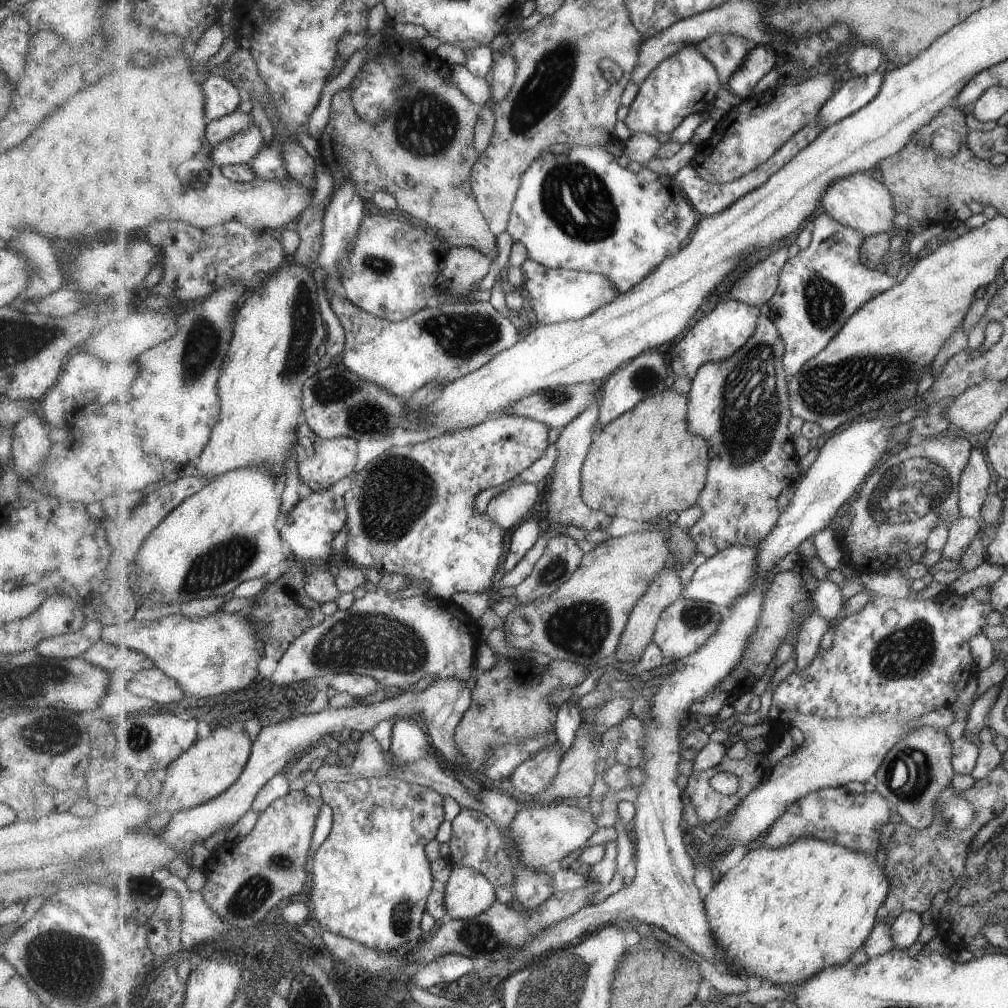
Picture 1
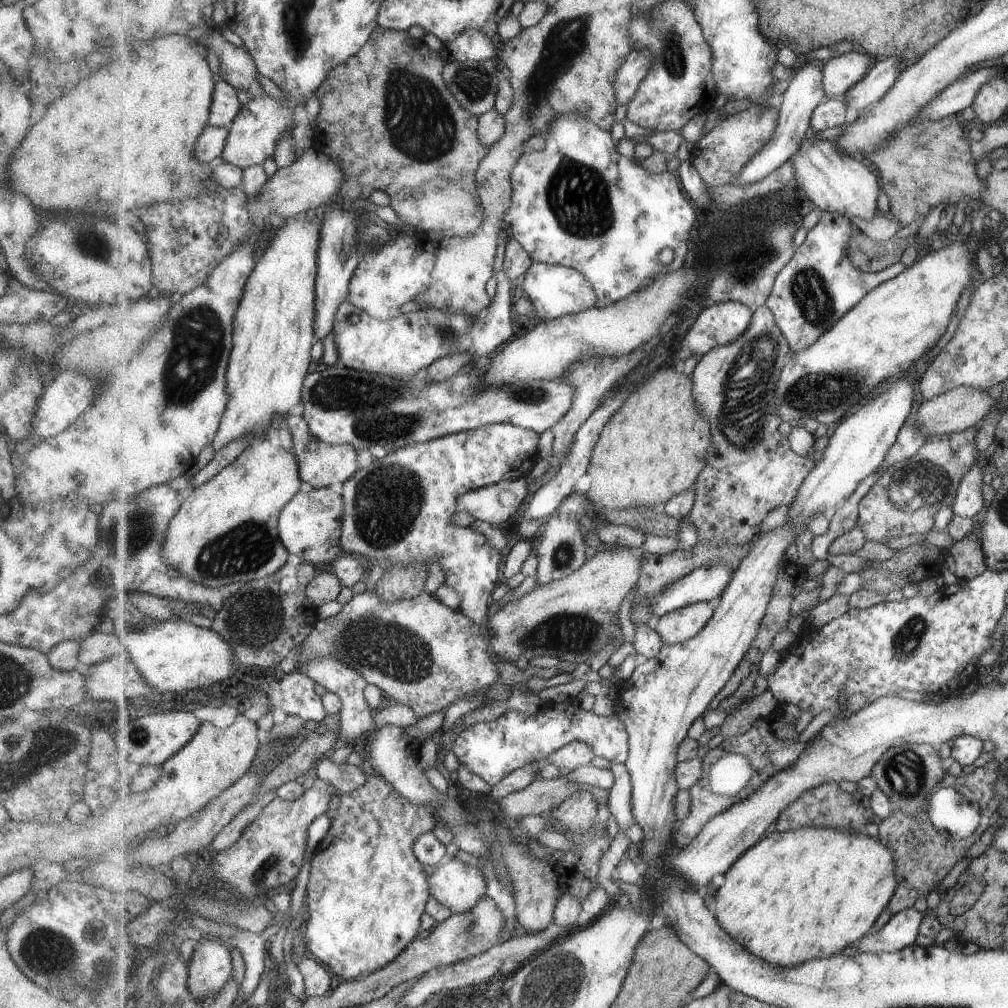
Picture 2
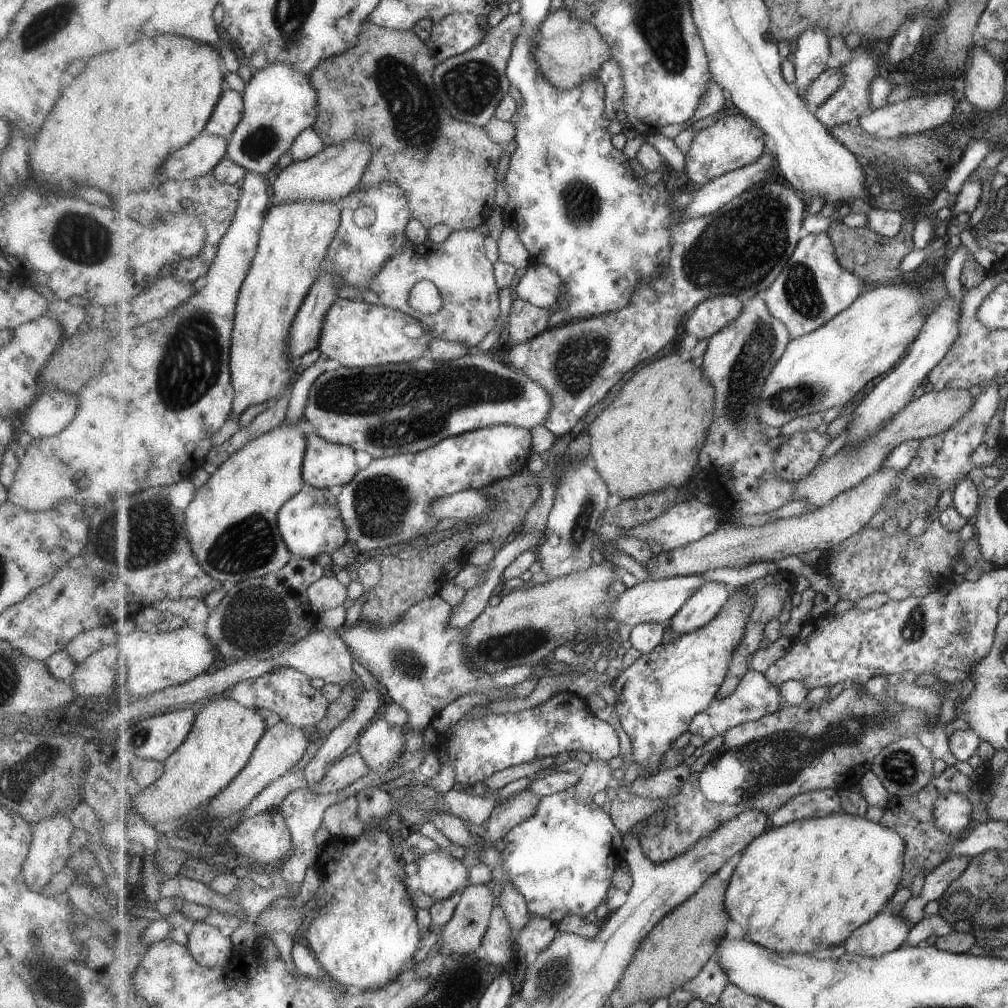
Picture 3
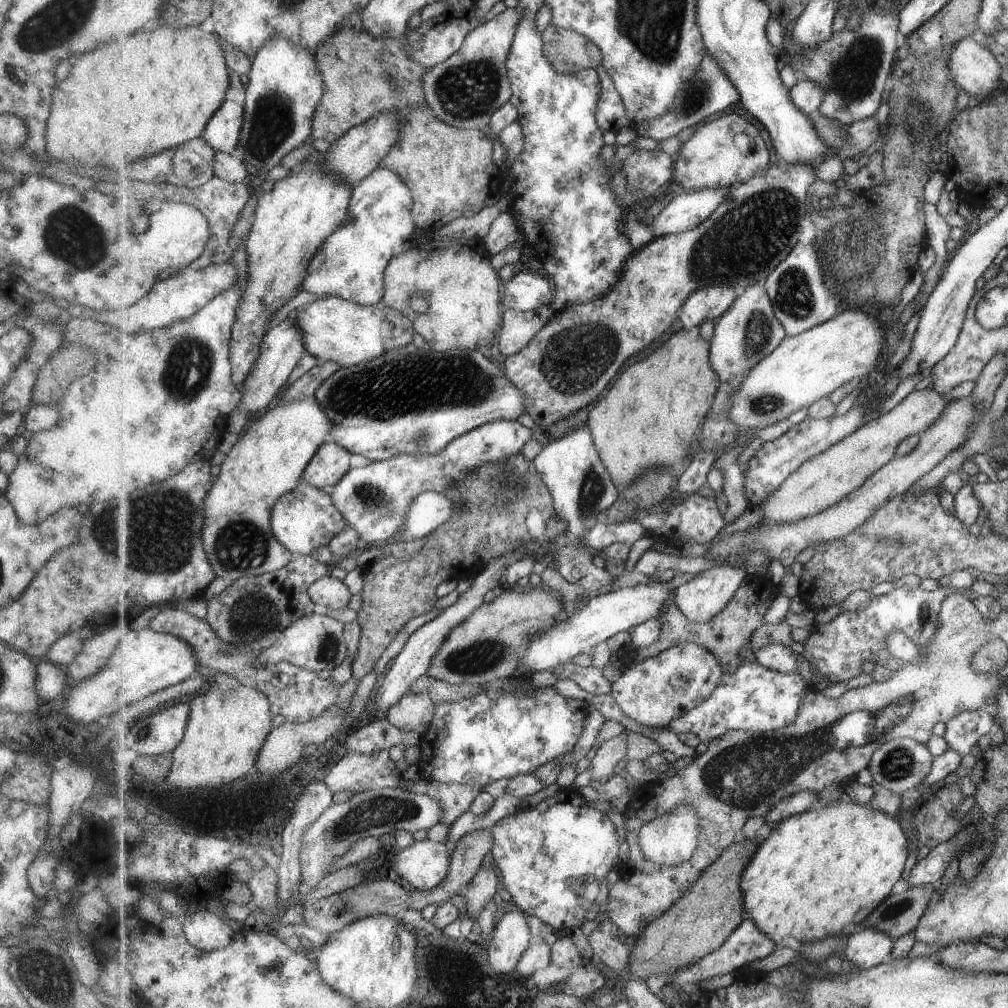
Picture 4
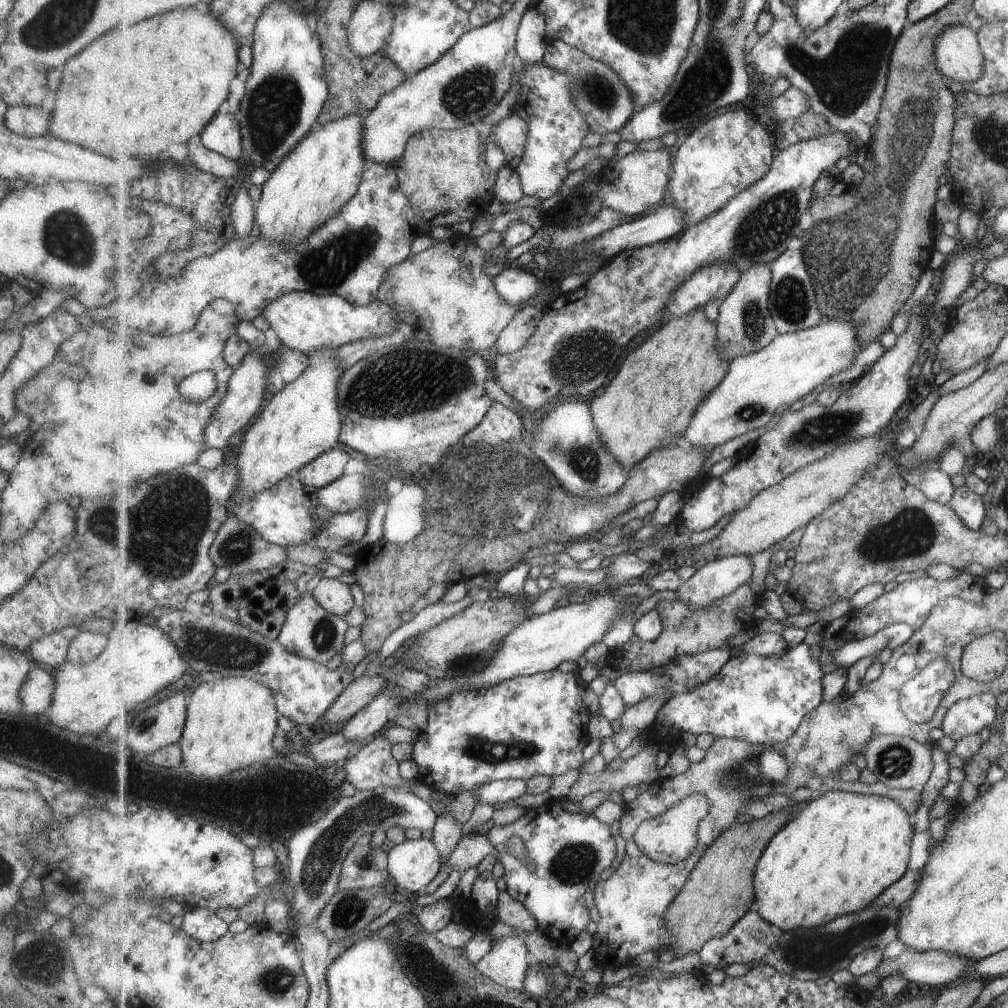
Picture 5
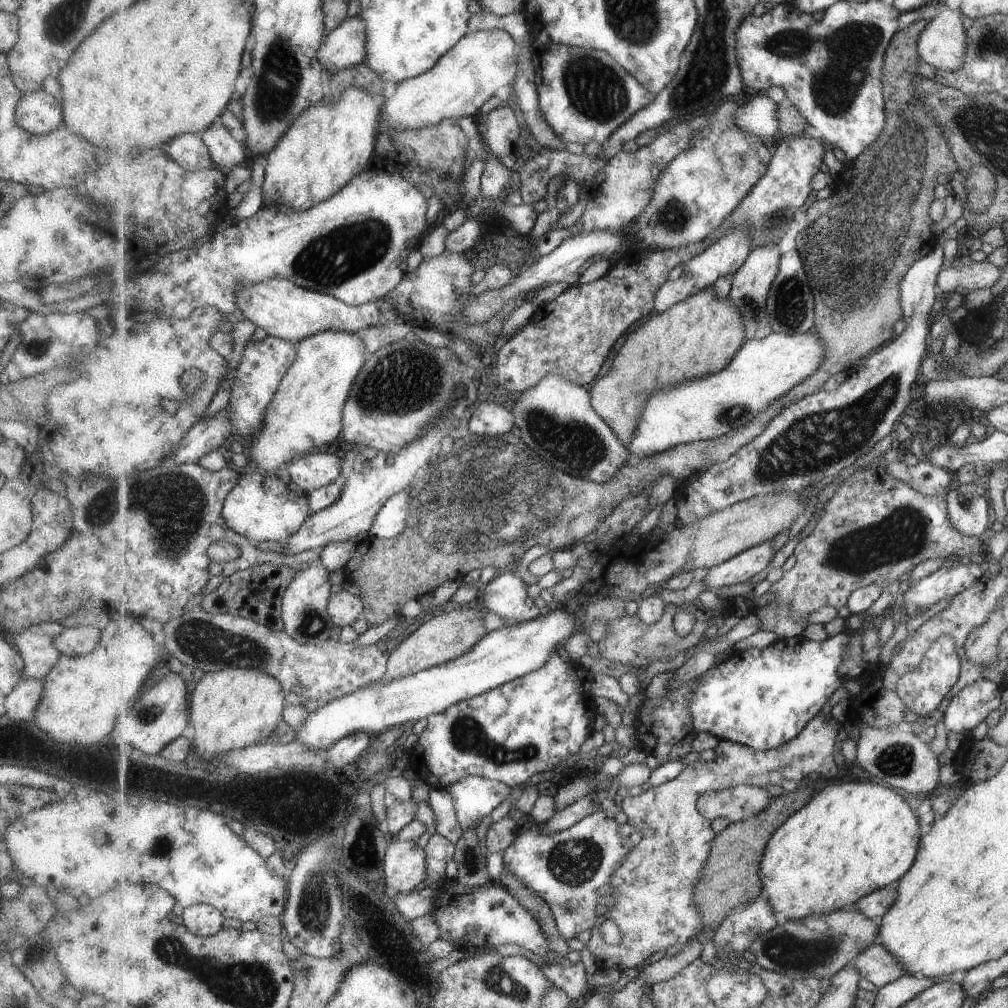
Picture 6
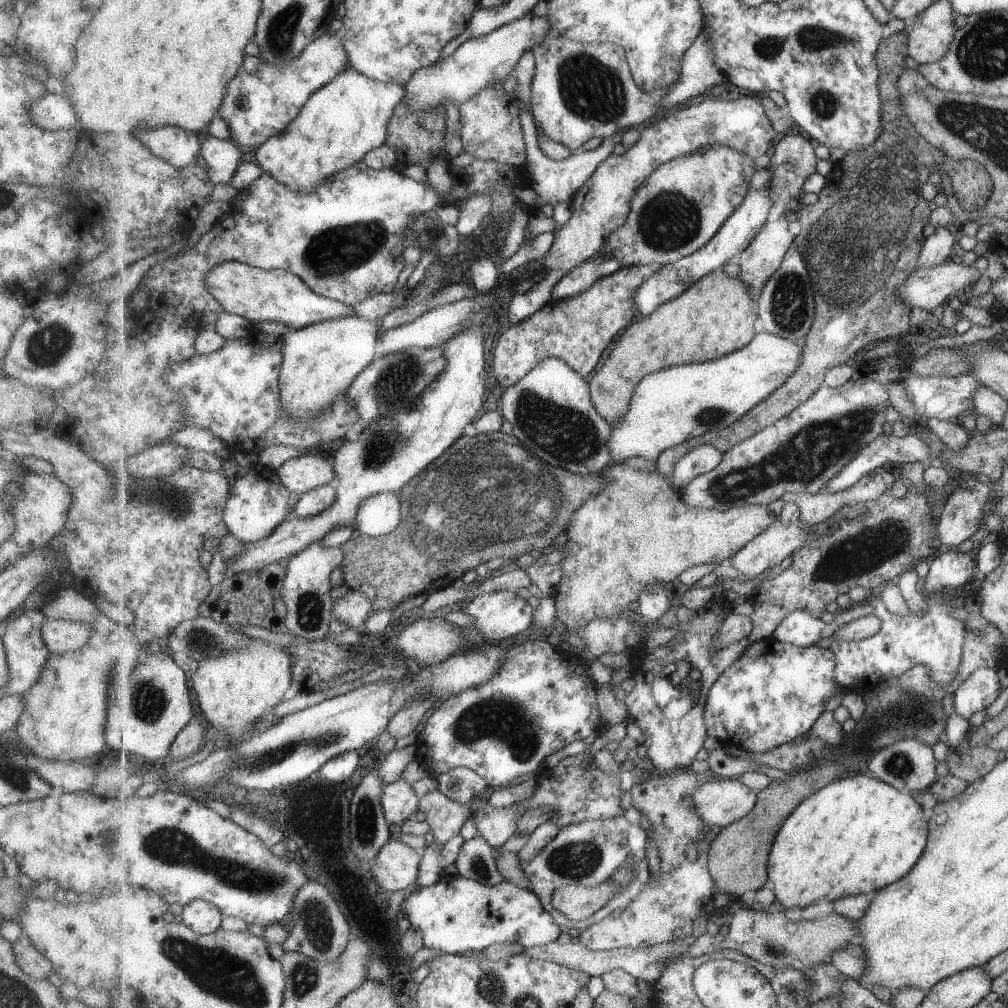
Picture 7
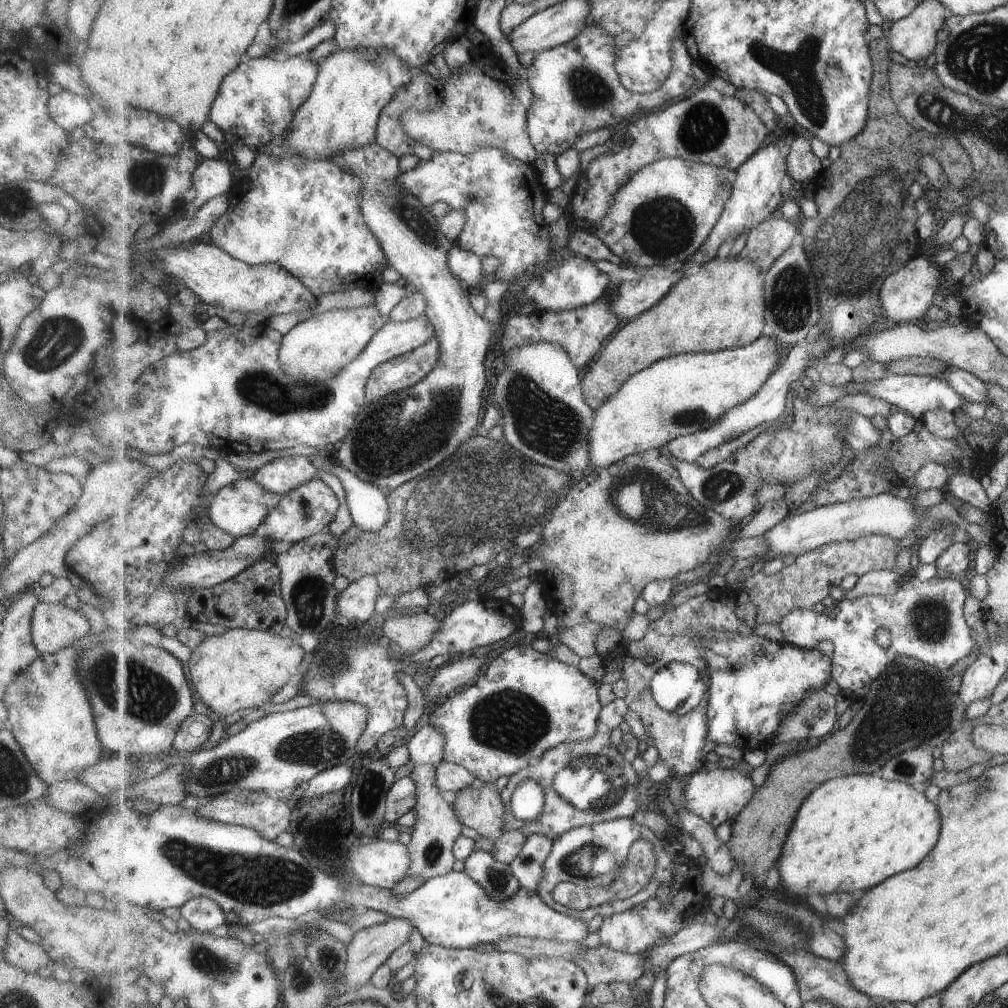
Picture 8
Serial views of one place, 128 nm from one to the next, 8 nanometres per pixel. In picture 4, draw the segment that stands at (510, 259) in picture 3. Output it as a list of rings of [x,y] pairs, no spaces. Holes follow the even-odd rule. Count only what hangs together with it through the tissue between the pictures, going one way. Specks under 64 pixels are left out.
[[[501,213],[494,219],[491,228],[483,238],[485,248],[491,255],[498,255],[509,247],[515,247],[522,240],[522,230],[517,226],[514,216]]]

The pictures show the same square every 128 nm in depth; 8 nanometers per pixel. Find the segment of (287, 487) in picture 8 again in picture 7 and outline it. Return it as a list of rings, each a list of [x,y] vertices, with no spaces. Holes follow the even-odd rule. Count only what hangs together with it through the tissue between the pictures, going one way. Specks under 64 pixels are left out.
[[[303,454],[290,458],[277,470],[277,474],[285,487],[302,496],[335,480],[336,472],[333,463],[323,455]]]

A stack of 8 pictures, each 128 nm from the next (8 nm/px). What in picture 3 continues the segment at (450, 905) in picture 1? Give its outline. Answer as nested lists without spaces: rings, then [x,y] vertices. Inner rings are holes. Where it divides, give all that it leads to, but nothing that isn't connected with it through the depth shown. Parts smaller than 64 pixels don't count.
[[[442,848],[427,853],[417,863],[420,890],[435,902],[450,899],[453,895],[458,897],[458,893],[461,896],[462,892],[471,886],[470,868]]]

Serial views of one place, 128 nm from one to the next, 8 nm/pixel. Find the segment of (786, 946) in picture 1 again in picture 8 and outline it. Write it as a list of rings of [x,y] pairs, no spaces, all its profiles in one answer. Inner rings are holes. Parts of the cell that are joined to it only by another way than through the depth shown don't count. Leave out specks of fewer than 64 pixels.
[[[869,773],[847,775],[846,777],[831,779],[825,784],[822,784],[819,788],[816,788],[806,798],[805,803],[802,804],[802,807],[798,812],[798,818],[795,819],[794,826],[791,827],[790,834],[783,847],[782,855],[778,860],[778,869],[781,875],[782,884],[778,893],[785,894],[787,897],[792,897],[795,900],[803,902],[813,894],[820,895],[821,897],[836,892],[854,893],[859,895],[860,893],[869,890],[871,886],[877,886],[877,884],[885,882],[887,878],[890,879],[896,874],[915,868],[915,866],[917,866],[921,860],[925,859],[925,856],[935,848],[941,831],[942,816],[940,815],[937,804],[933,804],[933,802],[927,800],[927,796],[925,796],[924,793],[921,794],[921,792],[917,792],[911,785],[900,783],[899,781],[890,781],[878,774],[871,776]]]

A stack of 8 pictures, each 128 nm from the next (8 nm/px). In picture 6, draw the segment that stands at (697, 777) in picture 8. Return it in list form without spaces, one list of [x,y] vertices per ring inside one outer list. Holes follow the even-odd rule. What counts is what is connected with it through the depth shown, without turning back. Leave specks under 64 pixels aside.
[[[741,785],[705,792],[698,800],[698,809],[710,820],[724,816],[736,823],[766,811],[772,800],[773,797],[764,788]]]

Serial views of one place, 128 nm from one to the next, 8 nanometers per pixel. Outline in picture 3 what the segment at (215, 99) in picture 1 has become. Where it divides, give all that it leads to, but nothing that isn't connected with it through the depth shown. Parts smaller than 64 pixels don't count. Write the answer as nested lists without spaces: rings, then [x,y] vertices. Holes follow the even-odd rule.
[[[226,88],[207,123],[205,133],[229,138],[243,118],[243,95]]]

